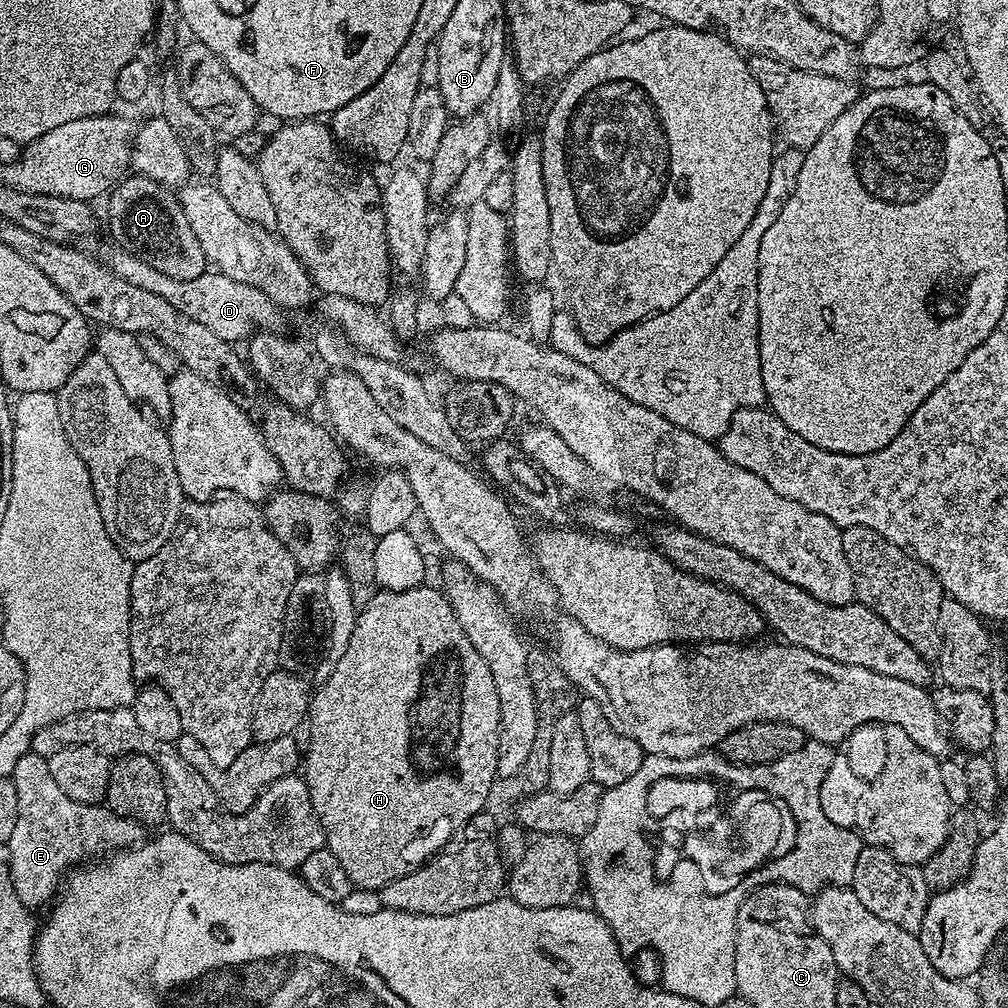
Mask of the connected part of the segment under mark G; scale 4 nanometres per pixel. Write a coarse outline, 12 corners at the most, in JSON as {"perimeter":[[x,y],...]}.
{"perimeter":[[134,124],[46,130],[3,165],[19,192],[96,202],[125,179]]}

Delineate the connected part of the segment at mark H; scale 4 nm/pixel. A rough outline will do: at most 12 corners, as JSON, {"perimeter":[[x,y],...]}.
{"perimeter":[[439,587],[377,591],[302,775],[358,888],[498,780],[490,666]]}

